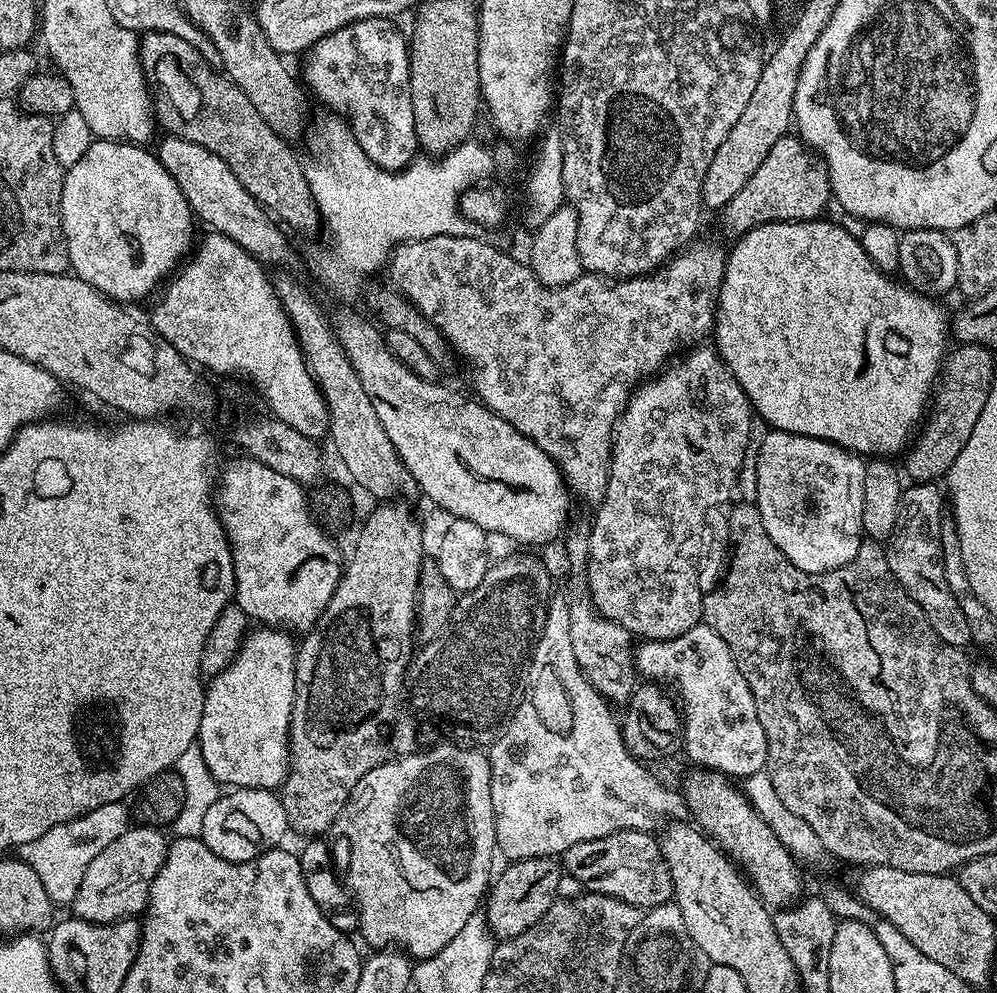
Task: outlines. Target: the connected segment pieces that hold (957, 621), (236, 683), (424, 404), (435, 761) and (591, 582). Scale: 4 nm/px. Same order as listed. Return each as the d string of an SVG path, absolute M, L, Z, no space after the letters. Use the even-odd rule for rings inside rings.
M912 482L901 491L898 518L886 541L888 565L906 594L926 614L934 634L950 646L964 650L973 643L962 609L950 592L943 574L940 524L946 519L946 496L932 482ZM909 487L909 488L908 488Z
M256 626L245 635L236 656L207 681L198 743L206 766L220 786L279 789L288 773L288 727L296 681L296 649L293 637L276 626Z
M356 312L342 313L337 320L334 320L336 337L342 346L342 350L346 350L346 358L350 358L354 371L362 381L362 387L366 389L366 394L370 397L370 402L378 414L378 422L382 422L382 430L386 430L390 442L394 442L394 450L400 456L406 470L412 475L413 485L419 491L421 488L442 511L449 512L449 517L473 520L478 526L484 528L488 534L497 532L498 535L509 536L510 539L517 540L520 544L544 544L551 536L558 535L568 514L568 496L570 497L570 490L564 482L564 475L560 473L558 465L534 441L523 436L518 430L514 430L514 426L510 426L510 422L506 422L498 414L494 414L486 405L480 403L471 395L468 395L469 397L463 396L462 393L455 392L452 388L443 388L440 382L436 380L423 380L418 378L418 374L406 370L406 366L402 366L402 362L398 362L398 358L394 358L394 354L390 354L388 344L384 341L384 332L371 319L368 320L363 320Z
M433 743L421 751L409 753L408 756L385 759L383 764L374 766L374 770L370 770L370 774L366 774L366 778L360 779L358 786L354 786L334 825L334 832L348 843L346 880L356 901L356 910L360 914L359 935L364 935L365 942L373 944L373 949L384 950L395 946L417 961L438 954L438 950L442 950L442 946L446 946L446 942L450 942L450 938L454 938L454 934L458 934L458 930L462 930L462 926L466 926L466 922L470 922L470 918L477 915L490 887L490 877L493 875L492 855L495 857L498 852L490 802L490 762L487 755L476 748L459 748L456 744L440 743Z
M692 346L688 352L677 355L663 370L648 378L632 393L624 411L616 420L616 428L612 431L612 458L608 462L608 481L604 497L598 501L600 508L592 520L592 533L586 536L588 559L586 561L586 579L590 595L600 613L608 620L622 626L633 637L645 640L669 640L678 634L686 634L696 624L701 623L704 615L704 602L700 592L700 580L696 577L696 563L700 560L700 531L704 528L704 515L715 504L727 505L740 478L740 467L746 462L744 451L748 448L748 439L752 436L752 420L754 413L752 404L746 398L742 386L734 378L734 374L724 365L724 359L715 347Z

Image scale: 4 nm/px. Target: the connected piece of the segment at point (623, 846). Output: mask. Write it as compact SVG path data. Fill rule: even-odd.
M623 828L602 838L590 838L582 842L574 842L562 853L562 868L590 892L598 892L618 898L622 902L632 904L641 910L657 908L659 904L667 904L672 900L672 879L666 866L666 858L662 858L659 839L653 833L639 832L633 828Z

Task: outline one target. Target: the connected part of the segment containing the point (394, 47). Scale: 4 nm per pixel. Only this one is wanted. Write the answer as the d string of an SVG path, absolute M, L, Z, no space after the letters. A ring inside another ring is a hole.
M370 16L365 20L355 20L352 24L345 25L344 28L337 29L336 32L329 33L321 40L313 44L307 49L304 60L304 80L303 83L309 84L312 87L312 92L328 107L333 113L339 114L346 121L349 128L352 129L354 138L358 142L358 146L362 146L362 150L366 154L366 158L370 158L380 168L385 168L388 171L399 171L409 164L417 153L418 145L416 143L416 131L414 130L414 106L410 102L410 90L408 89L408 50L410 47L409 41L395 28L393 21L386 16Z

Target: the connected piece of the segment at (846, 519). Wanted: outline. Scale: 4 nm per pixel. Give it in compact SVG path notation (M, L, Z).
M775 430L765 433L754 459L754 483L757 486L754 503L760 511L762 526L766 526L766 534L770 534L774 546L778 546L798 570L829 572L841 568L858 554L864 536L862 482L865 461L847 448L818 438Z

